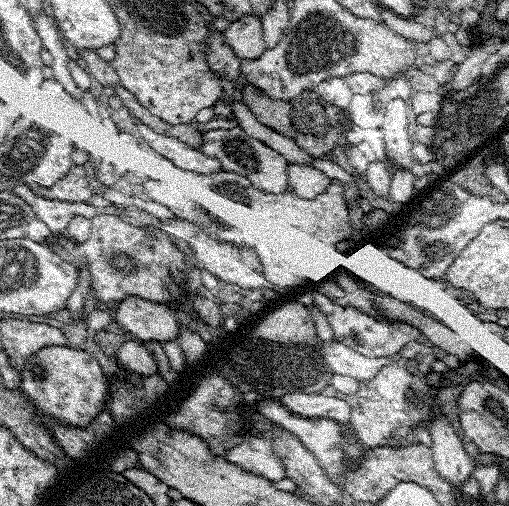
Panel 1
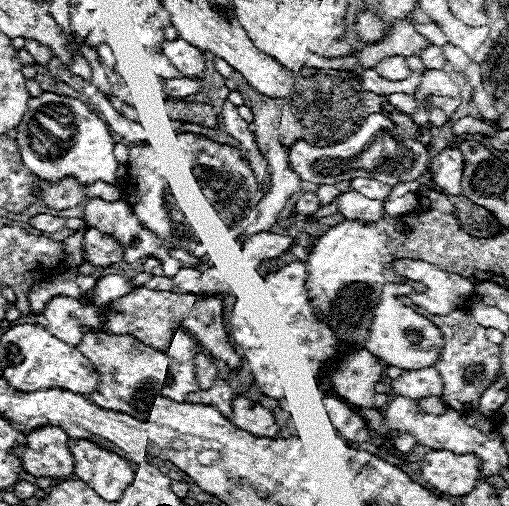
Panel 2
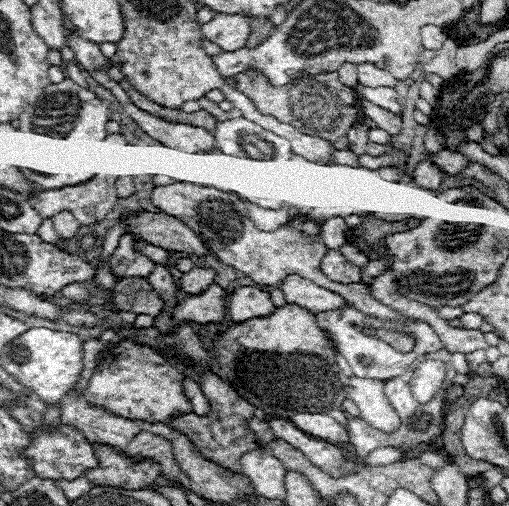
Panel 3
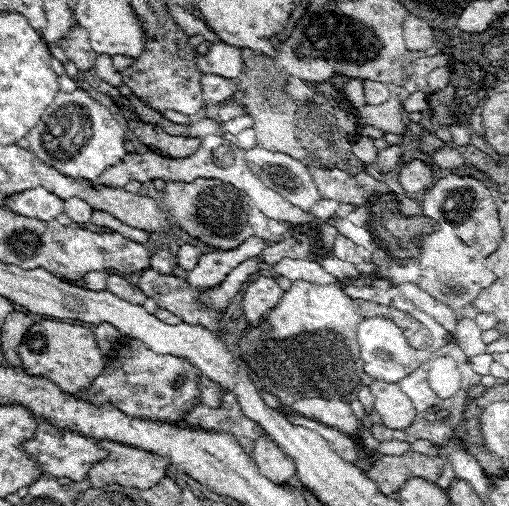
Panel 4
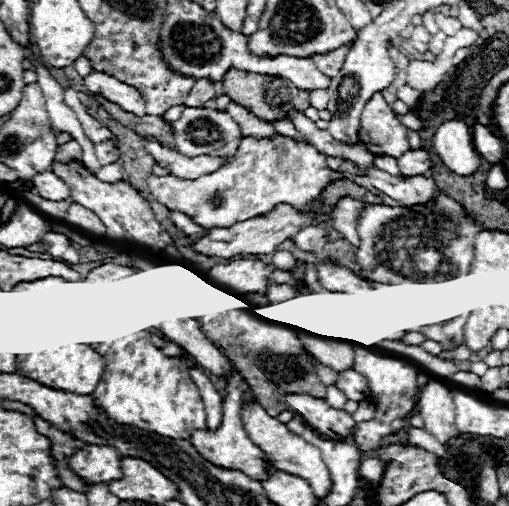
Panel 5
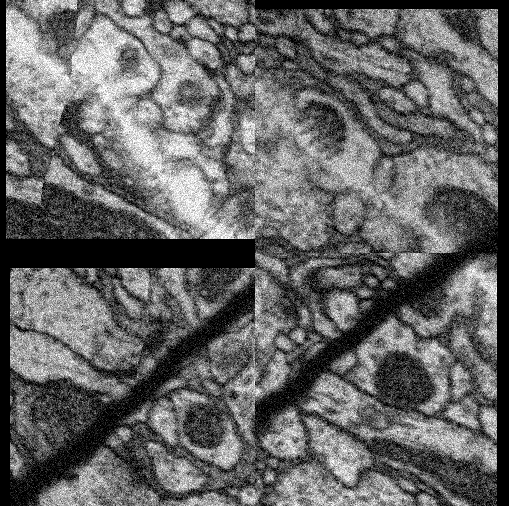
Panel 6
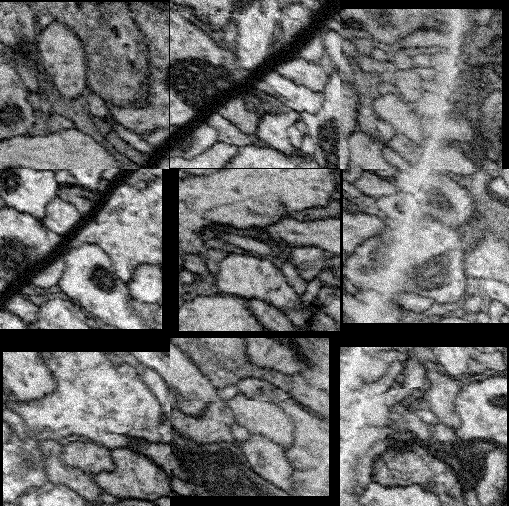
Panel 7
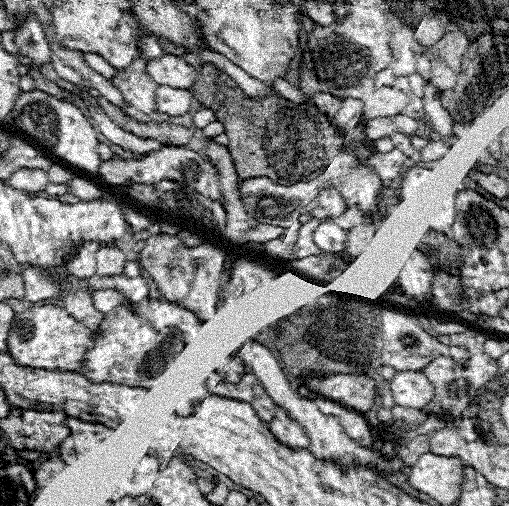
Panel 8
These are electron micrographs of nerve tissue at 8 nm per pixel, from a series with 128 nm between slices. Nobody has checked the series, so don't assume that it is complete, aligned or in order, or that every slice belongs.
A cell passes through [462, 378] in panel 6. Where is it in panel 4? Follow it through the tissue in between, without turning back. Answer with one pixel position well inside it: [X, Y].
[211, 395]

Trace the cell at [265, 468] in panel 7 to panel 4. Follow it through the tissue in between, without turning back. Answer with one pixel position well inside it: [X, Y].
[272, 463]

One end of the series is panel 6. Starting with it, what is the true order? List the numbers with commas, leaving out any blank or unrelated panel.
6, 2, 8, 4, 3, 1, 5, 7

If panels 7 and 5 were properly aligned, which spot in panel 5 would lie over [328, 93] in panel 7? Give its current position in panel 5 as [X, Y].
[342, 69]

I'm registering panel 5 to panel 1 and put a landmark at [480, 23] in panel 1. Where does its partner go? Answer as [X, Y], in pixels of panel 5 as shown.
[456, 7]

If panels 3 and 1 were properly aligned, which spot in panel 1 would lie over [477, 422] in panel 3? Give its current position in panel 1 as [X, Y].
[478, 408]

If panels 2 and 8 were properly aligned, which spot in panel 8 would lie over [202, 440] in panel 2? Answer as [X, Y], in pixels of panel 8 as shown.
[234, 435]

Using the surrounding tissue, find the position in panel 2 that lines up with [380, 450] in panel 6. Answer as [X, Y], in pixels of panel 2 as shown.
[133, 466]

